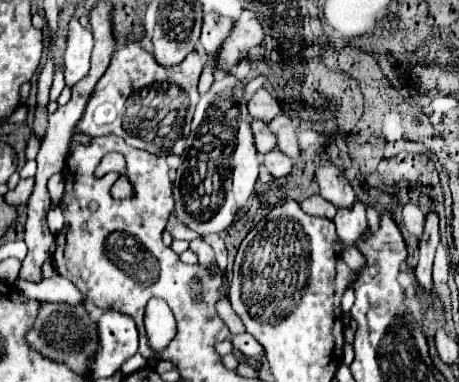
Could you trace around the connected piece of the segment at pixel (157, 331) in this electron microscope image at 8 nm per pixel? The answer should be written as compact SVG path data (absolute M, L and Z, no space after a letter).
M152 298L146 306L146 332L150 338L150 346L154 350L162 350L162 346L169 344L176 334L176 320L172 310L164 300Z

